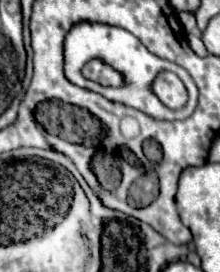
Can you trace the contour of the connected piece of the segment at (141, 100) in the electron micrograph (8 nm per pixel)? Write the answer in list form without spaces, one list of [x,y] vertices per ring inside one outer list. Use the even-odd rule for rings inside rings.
[[[92,23],[74,25],[74,27],[68,31],[66,41],[64,41],[64,71],[66,71],[68,81],[72,81],[74,85],[84,87],[84,89],[88,89],[88,91],[96,91],[96,93],[104,95],[104,97],[110,99],[110,101],[116,101],[116,103],[124,103],[124,105],[128,105],[128,107],[134,107],[134,109],[138,109],[138,111],[142,111],[142,113],[146,113],[146,115],[150,115],[150,117],[154,117],[154,119],[168,119],[168,121],[186,119],[186,117],[192,115],[192,111],[194,111],[194,107],[196,107],[196,101],[198,101],[198,89],[196,89],[196,85],[194,85],[194,81],[192,81],[192,77],[188,75],[186,69],[182,69],[180,65],[176,65],[176,63],[172,63],[172,61],[166,61],[166,59],[160,59],[160,57],[152,55],[130,31],[120,29],[120,27],[110,27],[110,25],[100,25],[100,23],[94,23],[94,25],[92,25]],[[94,57],[100,57],[100,59],[104,59],[106,63],[110,63],[114,69],[122,71],[122,73],[124,73],[124,79],[126,79],[126,85],[120,87],[120,89],[114,89],[114,87],[102,87],[102,85],[94,83],[94,81],[84,79],[84,75],[82,75],[80,71],[82,71],[84,63],[90,61],[90,59],[94,59]],[[163,70],[174,71],[174,73],[182,79],[182,83],[186,85],[186,89],[188,89],[190,99],[188,99],[188,103],[186,103],[182,109],[178,109],[178,111],[172,111],[172,109],[164,107],[164,105],[158,101],[158,97],[150,91],[152,79],[156,77],[156,73],[160,73],[160,71]]]

